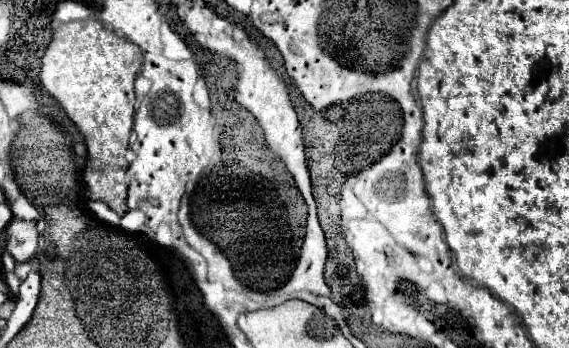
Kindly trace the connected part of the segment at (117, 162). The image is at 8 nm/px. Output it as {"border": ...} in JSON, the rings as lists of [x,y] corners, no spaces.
{"border":[[[72,21],[54,31],[50,45],[42,55],[40,83],[62,105],[86,139],[88,163],[84,181],[90,199],[104,201],[112,211],[124,215],[126,207],[126,169],[124,159],[134,115],[134,79],[140,73],[142,51],[128,39],[120,39],[100,21]]]}

